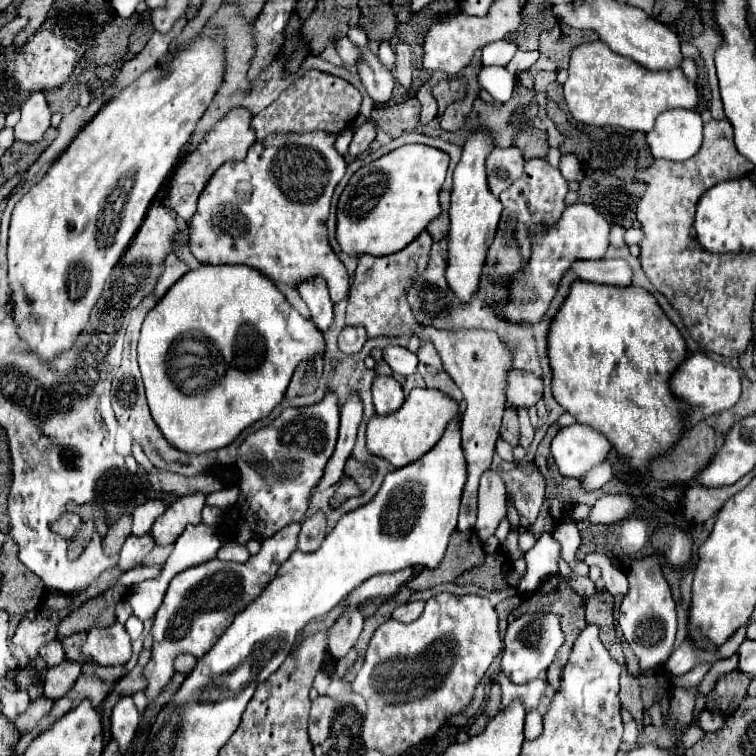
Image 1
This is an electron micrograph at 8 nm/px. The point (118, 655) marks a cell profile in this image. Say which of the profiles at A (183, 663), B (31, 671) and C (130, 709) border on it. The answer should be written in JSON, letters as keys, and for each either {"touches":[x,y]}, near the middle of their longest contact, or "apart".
{"A":"apart","B":"apart","C":"apart"}

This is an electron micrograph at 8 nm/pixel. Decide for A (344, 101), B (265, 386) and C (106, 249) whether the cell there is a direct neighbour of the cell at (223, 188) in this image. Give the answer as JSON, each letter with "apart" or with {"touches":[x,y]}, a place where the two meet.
{"A":{"touches":[296,133]},"B":{"touches":[244,264]},"C":"apart"}

